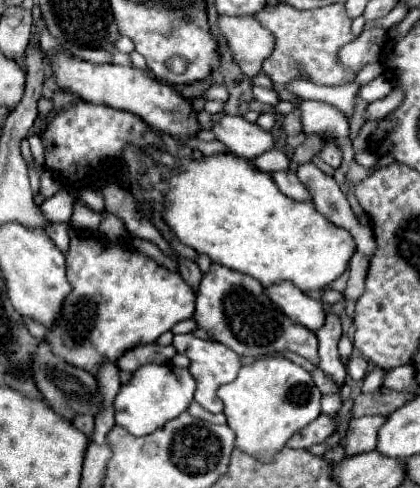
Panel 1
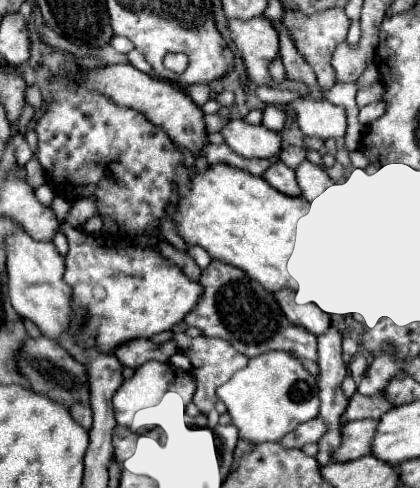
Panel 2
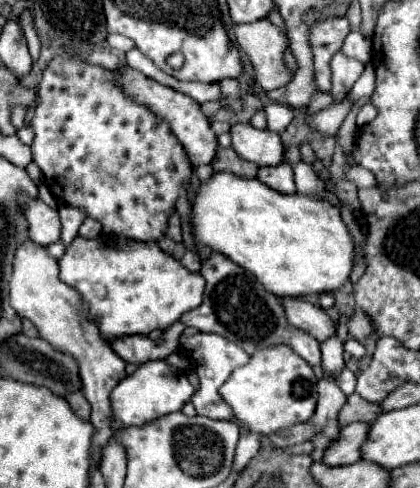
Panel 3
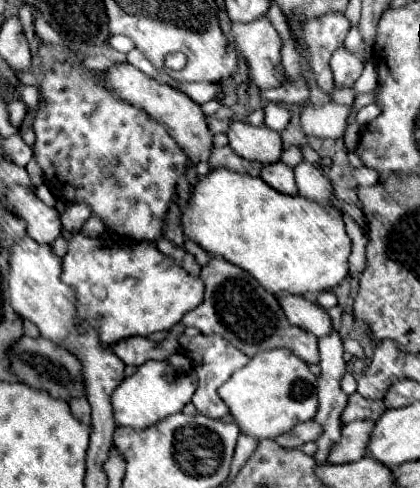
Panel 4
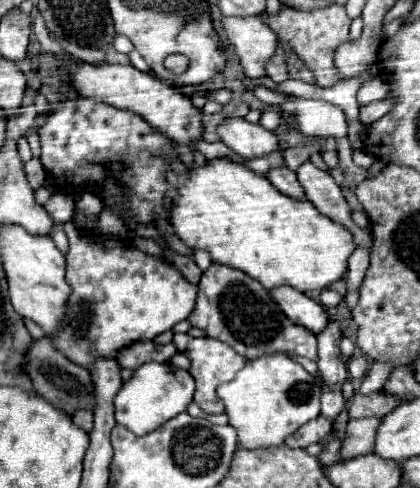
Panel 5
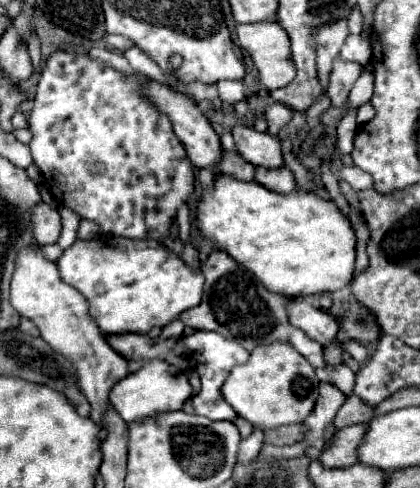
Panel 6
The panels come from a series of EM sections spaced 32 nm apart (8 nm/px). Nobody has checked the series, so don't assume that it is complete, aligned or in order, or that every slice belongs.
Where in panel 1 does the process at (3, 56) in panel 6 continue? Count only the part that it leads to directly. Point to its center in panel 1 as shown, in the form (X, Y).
(14, 28)

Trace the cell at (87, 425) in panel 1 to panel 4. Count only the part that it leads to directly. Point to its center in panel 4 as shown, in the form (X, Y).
(80, 408)

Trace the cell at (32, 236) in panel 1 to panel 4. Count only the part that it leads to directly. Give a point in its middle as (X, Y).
(37, 294)

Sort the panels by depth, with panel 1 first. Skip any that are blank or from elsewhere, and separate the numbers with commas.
1, 5, 2, 4, 3, 6

